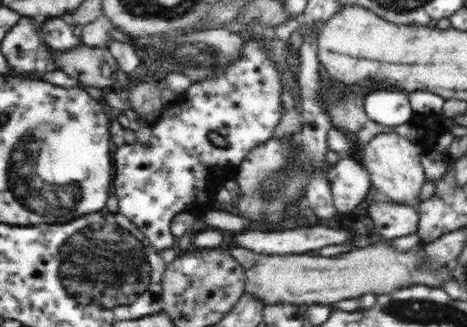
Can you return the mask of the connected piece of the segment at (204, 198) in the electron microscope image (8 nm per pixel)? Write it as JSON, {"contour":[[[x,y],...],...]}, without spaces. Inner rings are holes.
{"contour":[[[249,35],[246,36],[246,44],[241,49],[241,57],[236,62],[227,63],[222,70],[217,70],[216,74],[211,73],[209,76],[202,79],[200,82],[193,82],[189,89],[186,89],[180,97],[172,104],[163,106],[160,111],[160,115],[152,122],[152,135],[147,147],[143,146],[139,142],[135,141],[132,144],[125,144],[121,147],[115,148],[113,157],[114,177],[113,183],[115,185],[115,195],[118,199],[119,210],[118,213],[125,215],[127,220],[131,221],[144,235],[147,240],[159,251],[164,249],[170,249],[173,247],[175,236],[171,232],[171,222],[174,217],[182,212],[191,213],[196,217],[202,217],[206,212],[212,209],[210,202],[215,201],[215,193],[217,188],[224,185],[225,177],[230,173],[236,171],[236,169],[244,162],[244,159],[249,155],[250,150],[267,141],[272,133],[273,129],[279,125],[281,121],[281,115],[283,115],[283,104],[281,104],[281,77],[277,73],[277,68],[273,66],[273,62],[269,61],[259,43],[253,40]],[[216,133],[225,140],[225,145],[217,146],[211,142],[210,135]]]}

